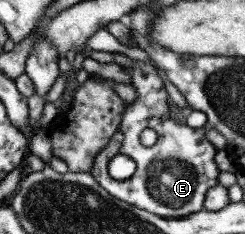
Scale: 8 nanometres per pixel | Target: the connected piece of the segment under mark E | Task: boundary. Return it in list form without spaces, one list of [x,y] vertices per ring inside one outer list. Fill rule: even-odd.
[[[132,60],[132,62],[135,69],[129,70],[133,74],[133,81],[130,84],[135,87],[139,96],[133,104],[126,106],[120,130],[109,140],[109,144],[99,154],[95,154],[94,168],[91,168],[89,173],[102,188],[107,190],[108,194],[157,216],[182,217],[199,212],[204,208],[207,192],[215,186],[219,186],[218,175],[220,170],[214,159],[218,149],[207,140],[203,128],[190,128],[186,124],[178,124],[169,118],[170,109],[167,103],[170,103],[170,98],[162,79],[151,64],[135,60]],[[117,154],[125,154],[137,163],[135,174],[127,180],[114,180],[108,172],[109,161]]]

